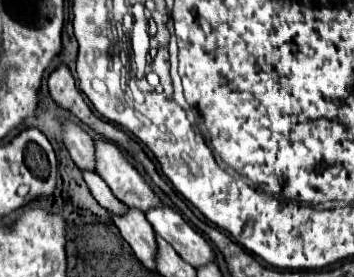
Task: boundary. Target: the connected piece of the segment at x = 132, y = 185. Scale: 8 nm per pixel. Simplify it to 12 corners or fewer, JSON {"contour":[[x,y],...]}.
{"contour":[[94,139],[96,173],[144,213],[156,193],[112,141]]}

